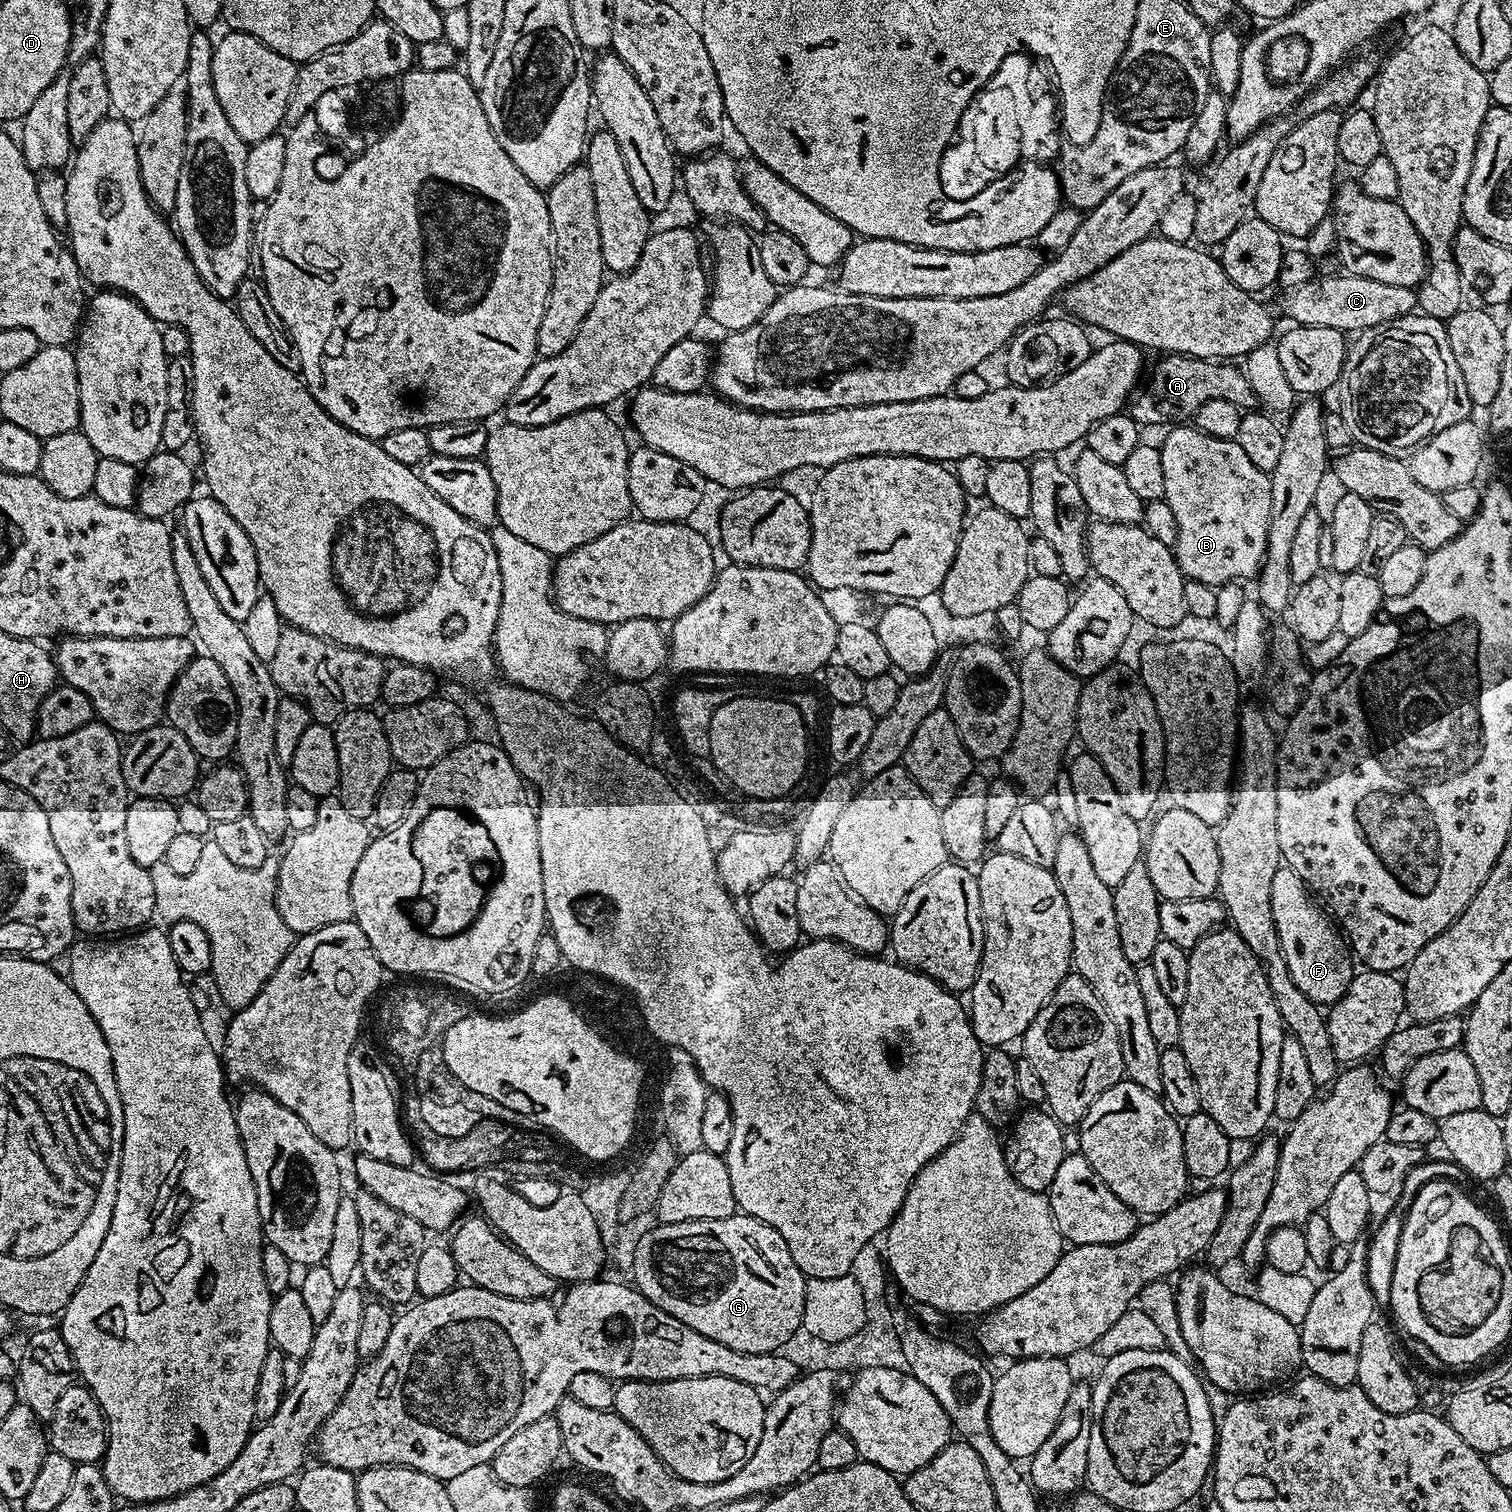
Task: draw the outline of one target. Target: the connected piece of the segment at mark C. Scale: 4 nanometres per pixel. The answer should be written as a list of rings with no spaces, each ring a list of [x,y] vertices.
[[[1349,274],[1341,275],[1321,275],[1306,282],[1306,286],[1287,289],[1280,300],[1281,310],[1292,319],[1293,325],[1326,326],[1330,330],[1338,330],[1345,334],[1359,334],[1368,328],[1382,326],[1391,320],[1413,315],[1417,311],[1415,287],[1390,285]]]

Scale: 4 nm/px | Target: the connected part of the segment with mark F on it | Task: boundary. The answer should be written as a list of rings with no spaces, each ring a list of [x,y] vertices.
[[[1282,866],[1274,874],[1270,910],[1274,910],[1274,926],[1278,930],[1280,949],[1298,990],[1321,1006],[1337,1004],[1352,981],[1354,960],[1341,929],[1322,907],[1310,885],[1294,869]]]

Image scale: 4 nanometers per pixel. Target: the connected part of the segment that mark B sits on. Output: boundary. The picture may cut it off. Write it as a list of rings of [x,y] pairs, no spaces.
[[[1176,426],[1169,432],[1172,433],[1165,438],[1164,444],[1159,445],[1162,454],[1162,474],[1166,478],[1163,500],[1170,506],[1170,510],[1174,510],[1174,518],[1178,522],[1178,538],[1174,545],[1174,551],[1182,574],[1187,579],[1208,584],[1214,589],[1219,588],[1222,584],[1248,582],[1248,579],[1251,581],[1253,578],[1259,577],[1260,565],[1264,562],[1266,546],[1268,545],[1268,531],[1270,530],[1270,486],[1272,482],[1269,473],[1258,470],[1258,466],[1254,466],[1254,462],[1250,462],[1250,458],[1246,458],[1242,446],[1238,446],[1235,440],[1223,440],[1222,438],[1207,436],[1204,432],[1199,432],[1194,426]]]

